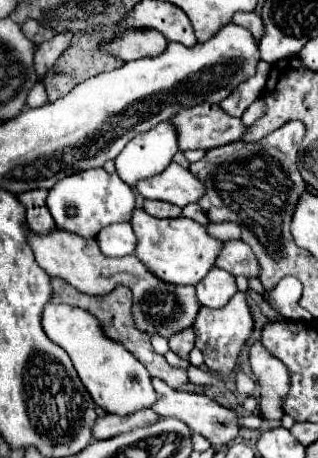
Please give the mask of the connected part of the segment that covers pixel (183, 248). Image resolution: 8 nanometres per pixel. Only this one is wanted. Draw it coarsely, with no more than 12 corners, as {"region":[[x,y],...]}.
{"region":[[136,208],[134,256],[154,276],[198,284],[222,242],[184,216]]}

